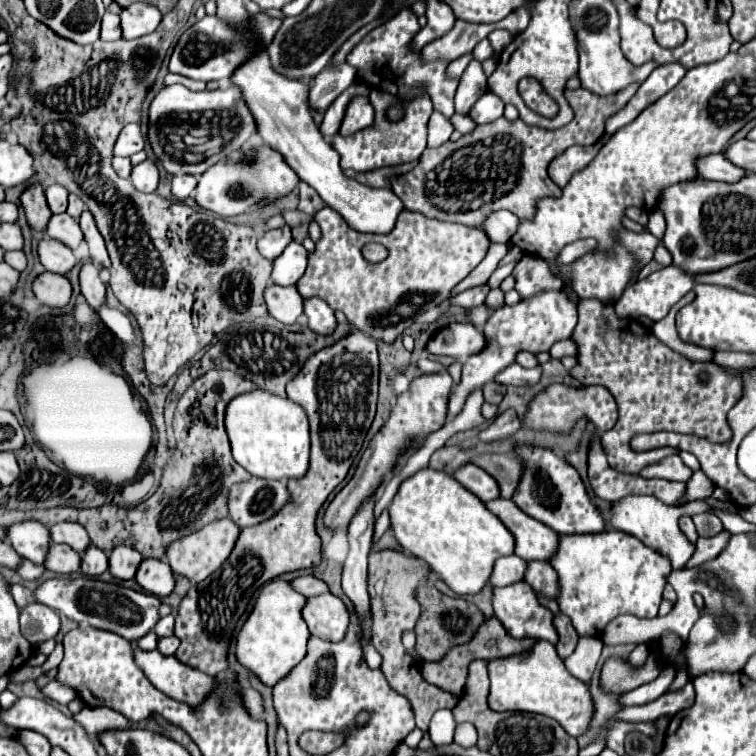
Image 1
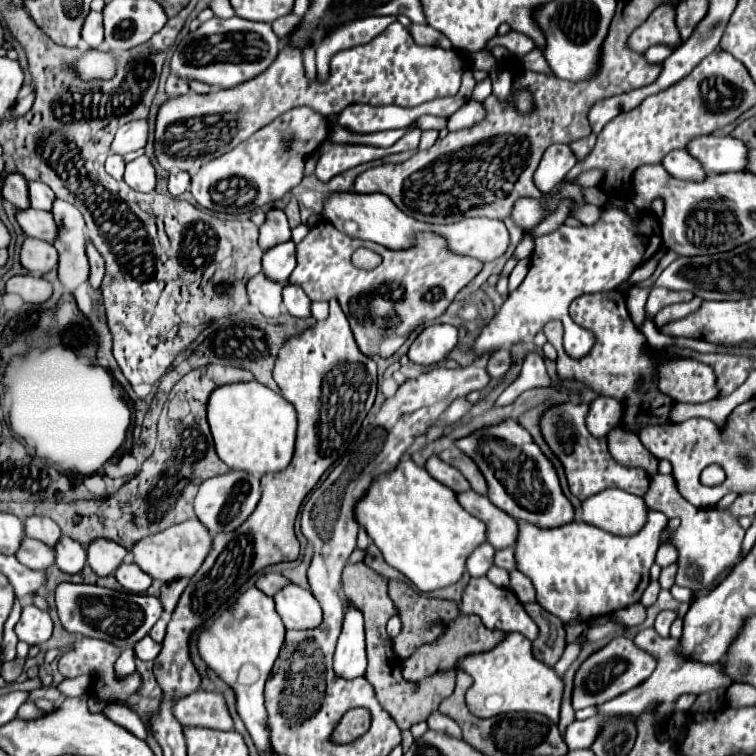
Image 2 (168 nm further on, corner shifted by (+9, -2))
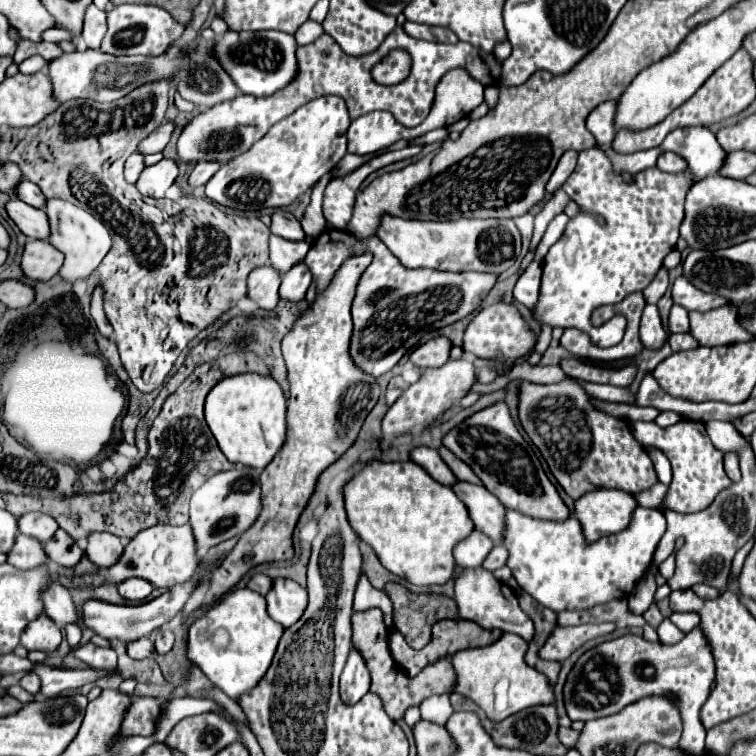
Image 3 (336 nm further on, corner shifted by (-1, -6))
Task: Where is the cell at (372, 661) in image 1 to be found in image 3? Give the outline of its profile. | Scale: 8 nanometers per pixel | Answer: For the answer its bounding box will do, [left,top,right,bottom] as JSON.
[340,647,370,703]

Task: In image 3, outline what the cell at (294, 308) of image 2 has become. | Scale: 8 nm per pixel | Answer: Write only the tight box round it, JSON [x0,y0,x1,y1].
[280,263,312,301]

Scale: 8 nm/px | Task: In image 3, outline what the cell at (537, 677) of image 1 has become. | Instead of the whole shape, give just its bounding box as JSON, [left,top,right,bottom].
[452,633,554,721]

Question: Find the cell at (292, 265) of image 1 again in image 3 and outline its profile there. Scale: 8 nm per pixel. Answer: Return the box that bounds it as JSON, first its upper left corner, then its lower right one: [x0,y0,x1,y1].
[270,235,310,275]

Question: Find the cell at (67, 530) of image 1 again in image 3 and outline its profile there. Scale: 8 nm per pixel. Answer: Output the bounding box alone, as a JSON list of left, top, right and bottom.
[18,511,58,543]

